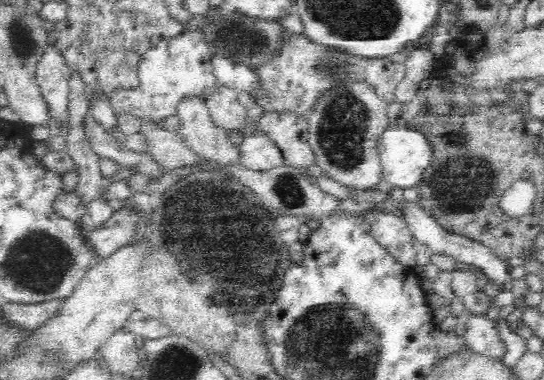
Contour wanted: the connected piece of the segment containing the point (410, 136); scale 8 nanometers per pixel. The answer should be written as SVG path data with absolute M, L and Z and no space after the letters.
M391 125L378 142L380 154L381 179L389 184L391 188L405 189L413 188L423 182L425 172L431 166L433 160L433 145L422 132L416 131L411 126Z

